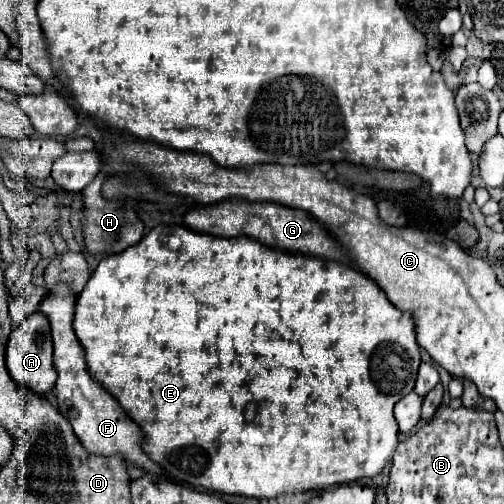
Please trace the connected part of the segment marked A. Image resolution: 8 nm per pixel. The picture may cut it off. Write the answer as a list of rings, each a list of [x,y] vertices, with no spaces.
[[[36,312],[34,316],[26,318],[16,330],[12,330],[8,346],[6,346],[6,368],[16,384],[30,388],[30,392],[38,396],[46,396],[56,384],[56,370],[52,364],[52,338],[48,320]]]

